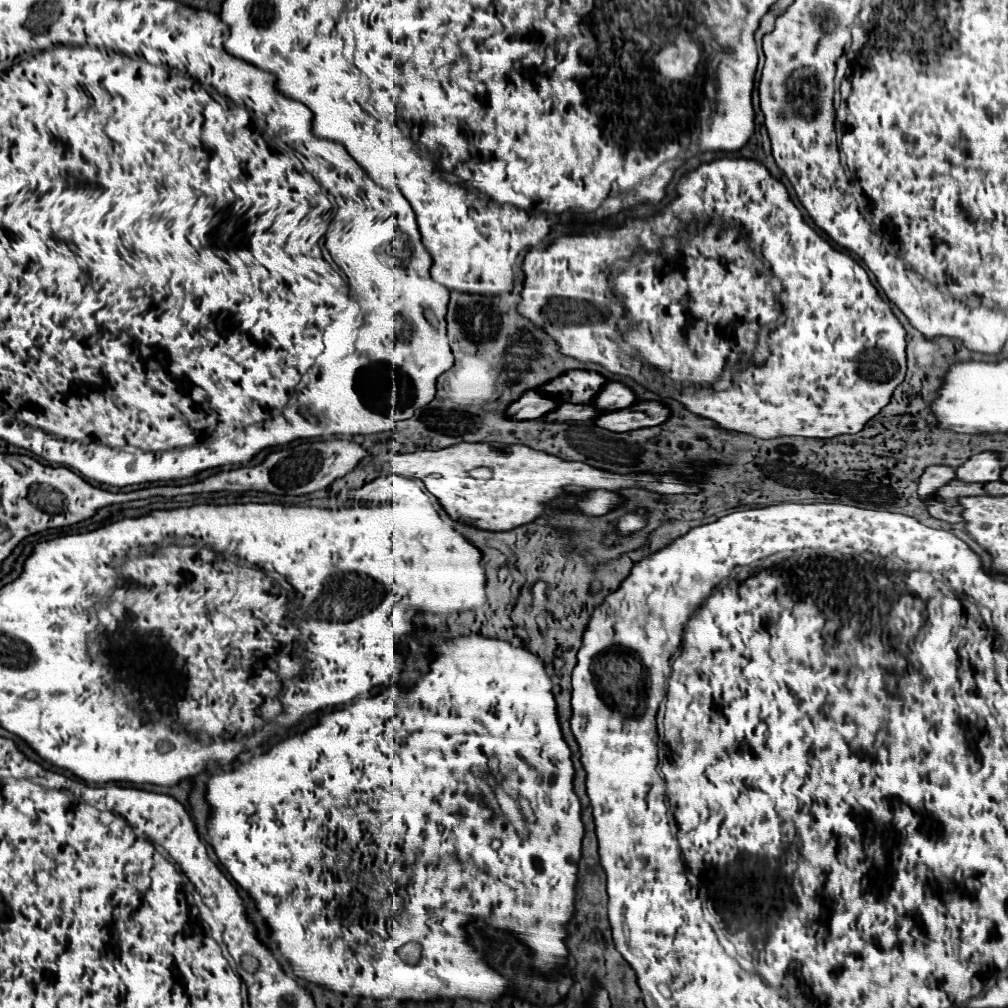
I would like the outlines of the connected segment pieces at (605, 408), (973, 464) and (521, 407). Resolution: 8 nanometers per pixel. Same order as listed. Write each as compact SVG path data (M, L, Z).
M606 382L604 388L600 388L600 392L596 394L596 400L592 404L600 412L612 412L612 410L622 410L622 408L632 406L634 400L636 400L634 392L630 388L626 388L624 384Z
M982 452L972 456L972 460L968 460L966 464L962 464L956 470L956 478L960 482L994 482L1000 480L1000 472L1002 472L1002 462L994 452Z
M528 390L506 408L506 414L514 420L532 420L532 418L544 416L546 412L550 412L556 406L558 406L558 402L548 398L546 394L542 394L538 390Z

